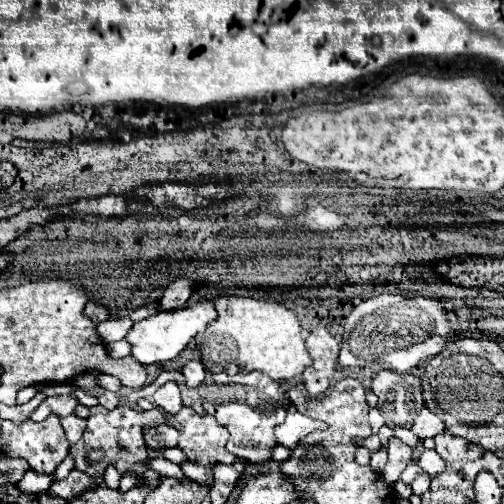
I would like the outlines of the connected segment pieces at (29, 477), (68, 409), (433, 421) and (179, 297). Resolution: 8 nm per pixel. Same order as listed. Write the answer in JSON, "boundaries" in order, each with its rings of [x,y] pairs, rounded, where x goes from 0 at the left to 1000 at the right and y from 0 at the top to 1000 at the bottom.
{"boundaries":[[[[56,933],[52,944],[36,956],[36,972],[44,980],[79,980],[91,976],[103,960],[103,948],[95,940],[71,940],[67,933]]],[[[123,782],[123,786],[99,786],[87,794],[83,810],[95,810],[99,821],[115,821],[119,829],[147,821],[147,810],[155,806],[155,794],[147,782]]],[[[837,810],[833,821],[825,825],[825,837],[821,845],[813,849],[833,873],[841,869],[861,869],[865,861],[881,857],[881,841],[869,833],[865,821],[857,821],[849,810]]],[[[373,552],[345,556],[329,571],[329,579],[325,579],[321,595],[317,595],[317,615],[349,615],[349,611],[361,611],[373,599],[373,591],[381,587],[385,567],[389,567],[389,560],[385,556],[373,556]]]]}

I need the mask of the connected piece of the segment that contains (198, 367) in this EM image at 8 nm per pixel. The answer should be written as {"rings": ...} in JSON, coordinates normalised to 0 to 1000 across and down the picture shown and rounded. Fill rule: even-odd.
{"rings":[[[377,714],[361,730],[361,742],[369,746],[369,766],[373,770],[393,770],[401,762],[401,754],[405,754],[409,734],[405,734],[405,726],[401,726],[397,714]]]}

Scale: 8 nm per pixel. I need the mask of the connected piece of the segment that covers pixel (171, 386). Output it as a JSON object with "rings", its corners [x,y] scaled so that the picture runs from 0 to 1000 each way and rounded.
{"rings":[[[333,758],[321,770],[313,770],[306,778],[306,798],[310,806],[325,810],[337,821],[349,821],[361,810],[361,790],[357,790],[357,774],[349,758]]]}

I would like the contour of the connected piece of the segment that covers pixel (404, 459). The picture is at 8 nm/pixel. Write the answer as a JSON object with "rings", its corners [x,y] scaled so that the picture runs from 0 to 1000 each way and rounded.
{"rings":[[[774,869],[770,917],[766,917],[766,929],[758,937],[758,948],[778,964],[786,952],[794,952],[794,940],[798,940],[798,933],[806,929],[806,921],[813,913],[817,913],[817,889],[806,885],[790,869]]]}

